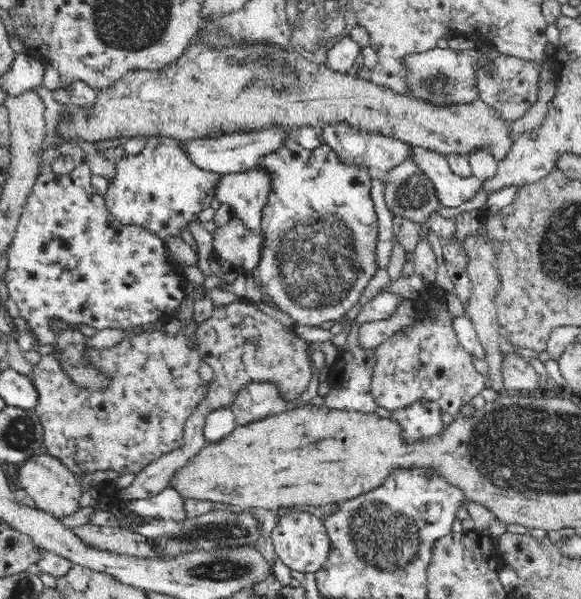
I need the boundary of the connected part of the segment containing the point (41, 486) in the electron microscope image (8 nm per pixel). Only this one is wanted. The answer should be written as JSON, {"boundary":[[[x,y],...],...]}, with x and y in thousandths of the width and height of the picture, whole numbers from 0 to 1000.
{"boundary":[[[69,756],[31,776],[31,803],[34,813],[52,826],[59,846],[88,856],[102,868],[131,856],[139,848],[138,830],[145,816],[134,806],[127,790],[86,758]]]}

